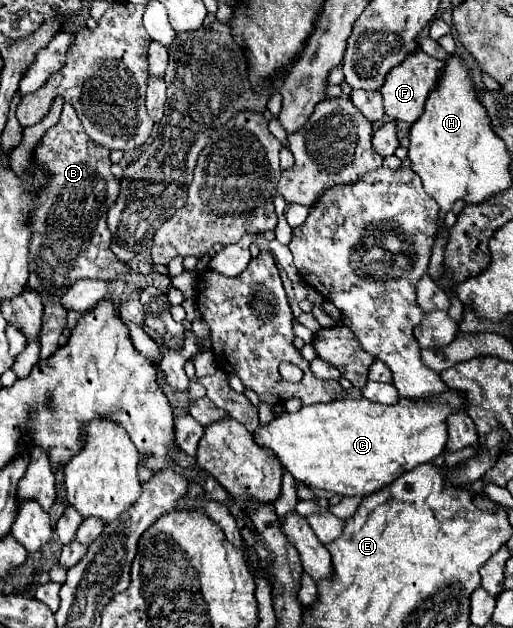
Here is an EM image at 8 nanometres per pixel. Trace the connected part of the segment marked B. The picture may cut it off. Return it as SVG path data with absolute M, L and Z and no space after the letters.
M64 106L58 124L54 124L42 136L42 142L36 148L36 162L48 168L50 188L40 192L40 208L36 210L36 216L32 216L28 286L38 290L42 296L44 316L42 316L42 330L40 330L40 344L42 344L40 360L48 360L58 350L58 338L66 326L66 310L60 308L60 298L64 296L64 292L80 278L100 278L106 282L114 282L122 274L130 272L130 266L126 262L116 262L116 256L110 250L112 234L106 224L106 212L116 202L116 196L120 194L120 182L110 172L110 150L86 136L72 106Z

